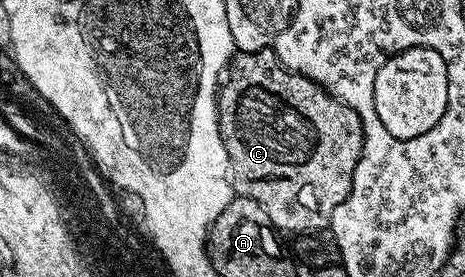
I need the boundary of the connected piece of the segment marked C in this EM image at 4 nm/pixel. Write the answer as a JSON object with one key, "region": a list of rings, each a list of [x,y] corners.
{"region":[[[269,49],[236,53],[218,96],[219,131],[231,161],[232,191],[238,197],[257,200],[272,227],[284,235],[326,231],[337,204],[344,202],[351,191],[353,172],[363,151],[361,116],[304,74],[288,70]]]}

